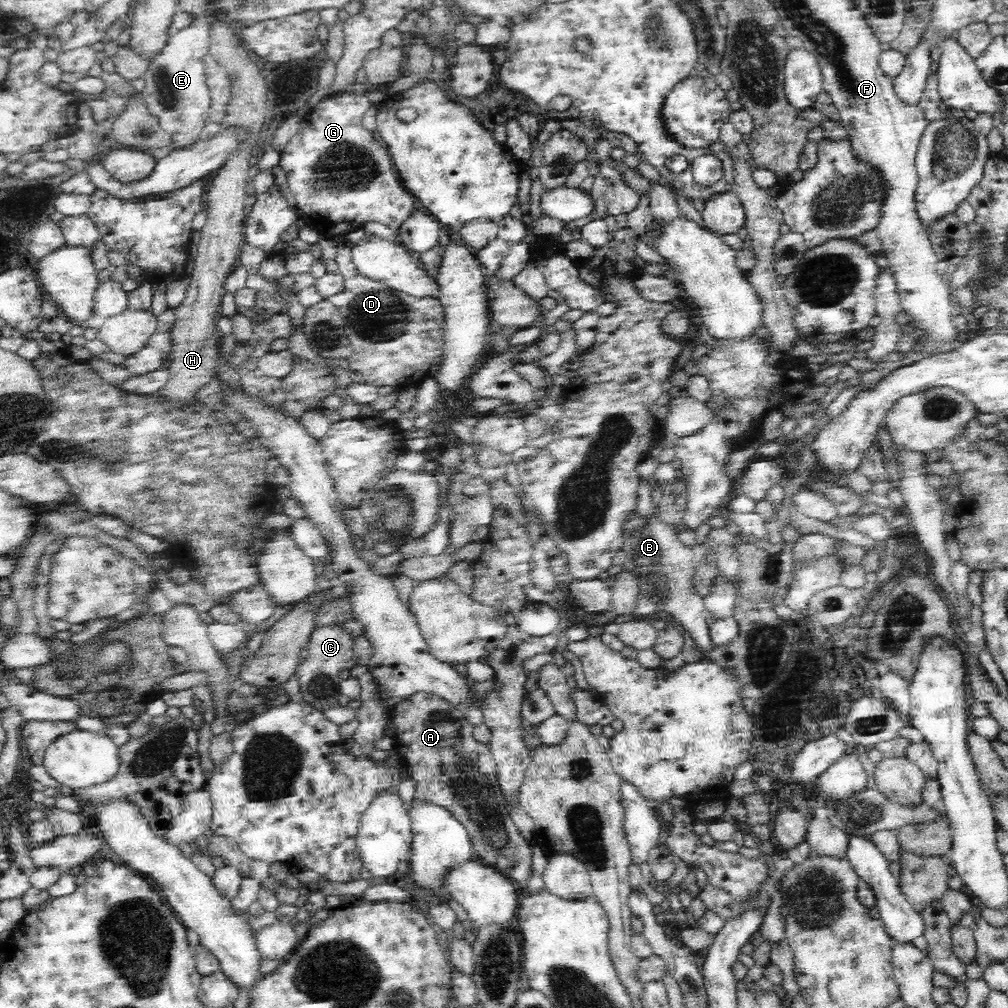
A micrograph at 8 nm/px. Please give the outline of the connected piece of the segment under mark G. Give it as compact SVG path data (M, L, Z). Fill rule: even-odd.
M331 94L306 113L300 122L300 130L281 152L277 170L284 176L285 183L295 198L296 210L300 214L298 218L317 230L321 237L344 237L372 220L398 232L401 224L416 210L416 197L403 185L389 152L374 140L372 132L362 124L364 112L372 103L375 101L366 94Z

